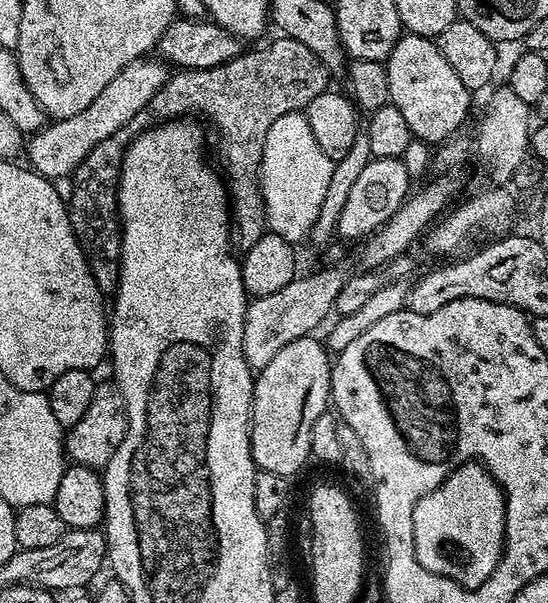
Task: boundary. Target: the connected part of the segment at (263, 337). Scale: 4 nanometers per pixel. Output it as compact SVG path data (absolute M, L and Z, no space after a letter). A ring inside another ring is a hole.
M332 266L329 270L320 270L317 274L297 276L286 288L273 292L271 296L252 298L246 308L246 324L242 328L242 352L246 356L248 366L259 372L274 360L274 352L282 352L286 344L299 338L309 337L324 322L324 317L333 313L338 292L348 282L349 271L340 266Z

